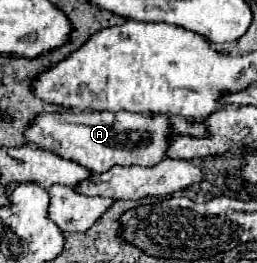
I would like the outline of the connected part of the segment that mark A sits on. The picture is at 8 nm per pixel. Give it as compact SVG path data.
M64 110L64 112L40 112L24 130L28 142L42 150L52 150L54 154L78 162L92 174L102 174L114 164L122 166L154 166L158 164L168 148L168 136L172 132L206 136L206 126L200 120L186 120L180 116L146 116L134 112L92 112L92 110Z

